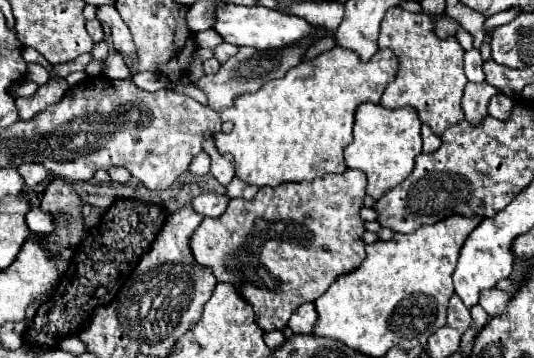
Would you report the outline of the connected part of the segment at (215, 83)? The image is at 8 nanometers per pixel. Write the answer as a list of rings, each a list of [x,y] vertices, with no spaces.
[[[288,46],[284,50],[270,50],[270,52],[254,50],[254,48],[240,48],[240,52],[232,56],[228,62],[224,62],[216,74],[206,74],[194,84],[208,96],[208,106],[216,112],[222,112],[224,108],[232,106],[232,100],[236,100],[240,94],[256,92],[262,84],[274,78],[282,78],[292,66],[298,66],[306,48],[308,46]]]

